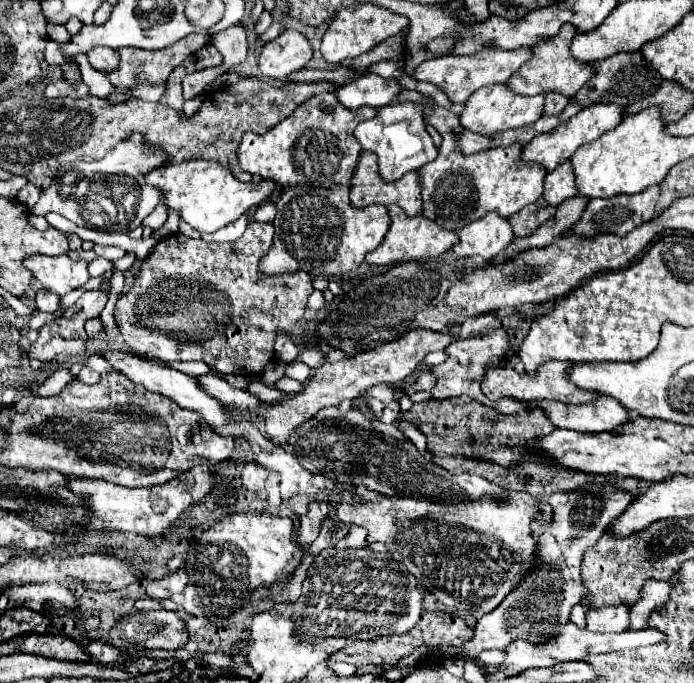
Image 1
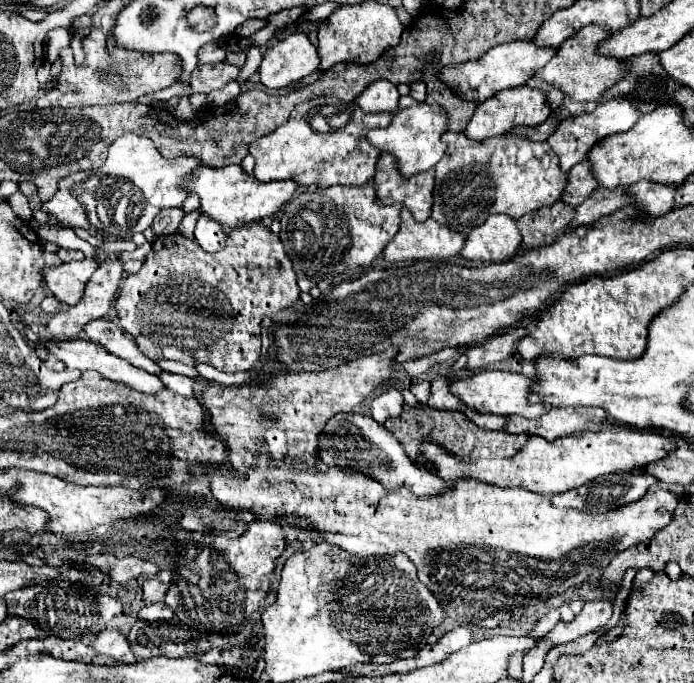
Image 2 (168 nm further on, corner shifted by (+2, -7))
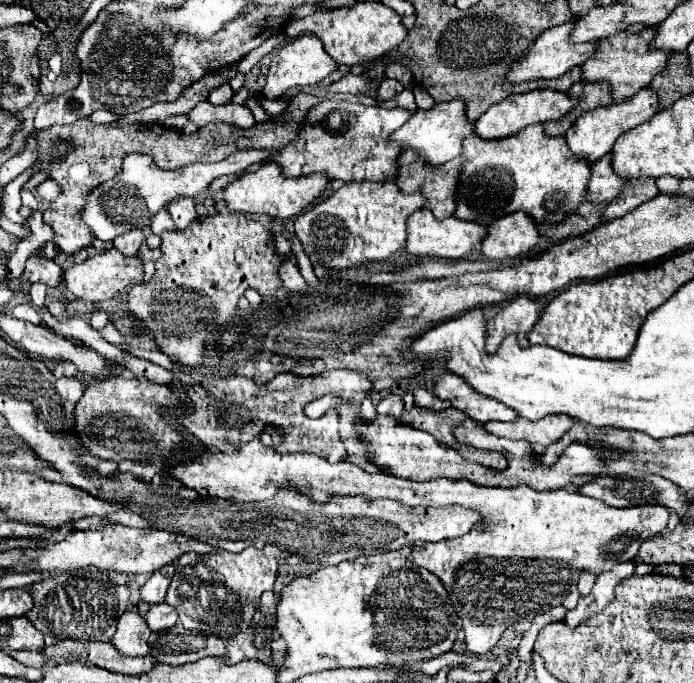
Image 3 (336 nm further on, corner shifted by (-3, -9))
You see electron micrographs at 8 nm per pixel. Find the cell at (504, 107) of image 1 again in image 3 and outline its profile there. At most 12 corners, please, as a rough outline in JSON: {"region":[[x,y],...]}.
{"region":[[536,89],[492,105],[476,123],[482,139],[556,121],[576,97]]}

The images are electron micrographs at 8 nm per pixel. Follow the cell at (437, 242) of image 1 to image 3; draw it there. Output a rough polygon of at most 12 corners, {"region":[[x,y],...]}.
{"region":[[422,207],[408,217],[406,251],[464,259],[486,227]]}

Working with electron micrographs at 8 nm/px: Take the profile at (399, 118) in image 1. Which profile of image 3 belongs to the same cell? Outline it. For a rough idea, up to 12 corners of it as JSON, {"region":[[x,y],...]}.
{"region":[[462,99],[418,109],[394,141],[432,165],[462,151],[474,133]]}

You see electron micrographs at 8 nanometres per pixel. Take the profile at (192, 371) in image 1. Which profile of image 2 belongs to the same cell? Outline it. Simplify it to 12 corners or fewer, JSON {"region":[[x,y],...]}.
{"region":[[107,319],[83,327],[89,341],[127,359],[147,373],[163,373],[115,323]]}

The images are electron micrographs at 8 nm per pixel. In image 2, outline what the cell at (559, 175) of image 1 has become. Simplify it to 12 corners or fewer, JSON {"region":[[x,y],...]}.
{"region":[[589,163],[573,165],[561,201],[581,205],[597,189]]}

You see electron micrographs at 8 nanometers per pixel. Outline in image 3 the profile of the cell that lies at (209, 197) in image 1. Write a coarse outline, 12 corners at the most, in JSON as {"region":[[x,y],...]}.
{"region":[[277,163],[224,191],[230,211],[294,219],[314,207],[328,175],[286,179]]}

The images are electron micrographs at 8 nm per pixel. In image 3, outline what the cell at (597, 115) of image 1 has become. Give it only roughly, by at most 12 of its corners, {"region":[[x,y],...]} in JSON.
{"region":[[642,89],[624,103],[586,111],[568,129],[568,147],[594,163],[614,141],[658,113]]}

